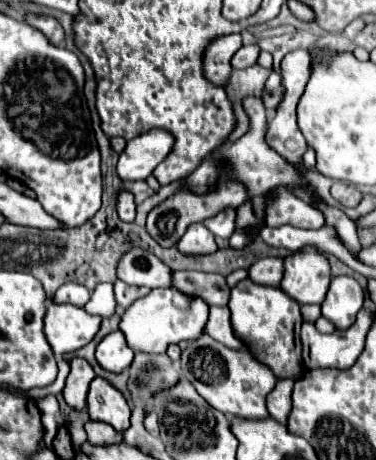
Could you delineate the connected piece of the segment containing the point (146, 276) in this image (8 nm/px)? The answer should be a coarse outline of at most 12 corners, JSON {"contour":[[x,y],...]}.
{"contour":[[143,249],[121,257],[127,285],[171,287],[171,269]]}

